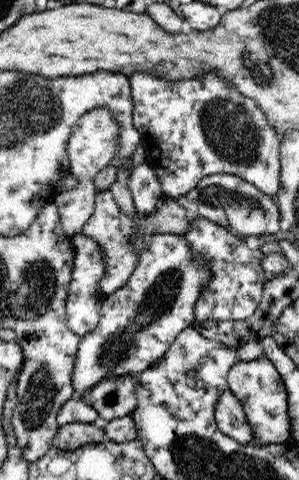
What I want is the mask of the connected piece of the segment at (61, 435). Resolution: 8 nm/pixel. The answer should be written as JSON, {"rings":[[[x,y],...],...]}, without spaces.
{"rings":[[[69,423],[58,428],[53,445],[55,449],[75,450],[84,443],[100,443],[106,432],[93,423]]]}

